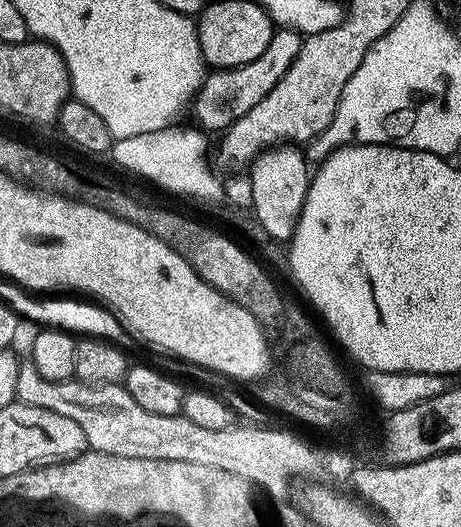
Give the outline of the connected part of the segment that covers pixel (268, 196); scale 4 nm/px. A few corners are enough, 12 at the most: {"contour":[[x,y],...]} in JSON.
{"contour":[[293,144],[268,147],[247,174],[251,214],[267,237],[292,239],[309,191]]}

